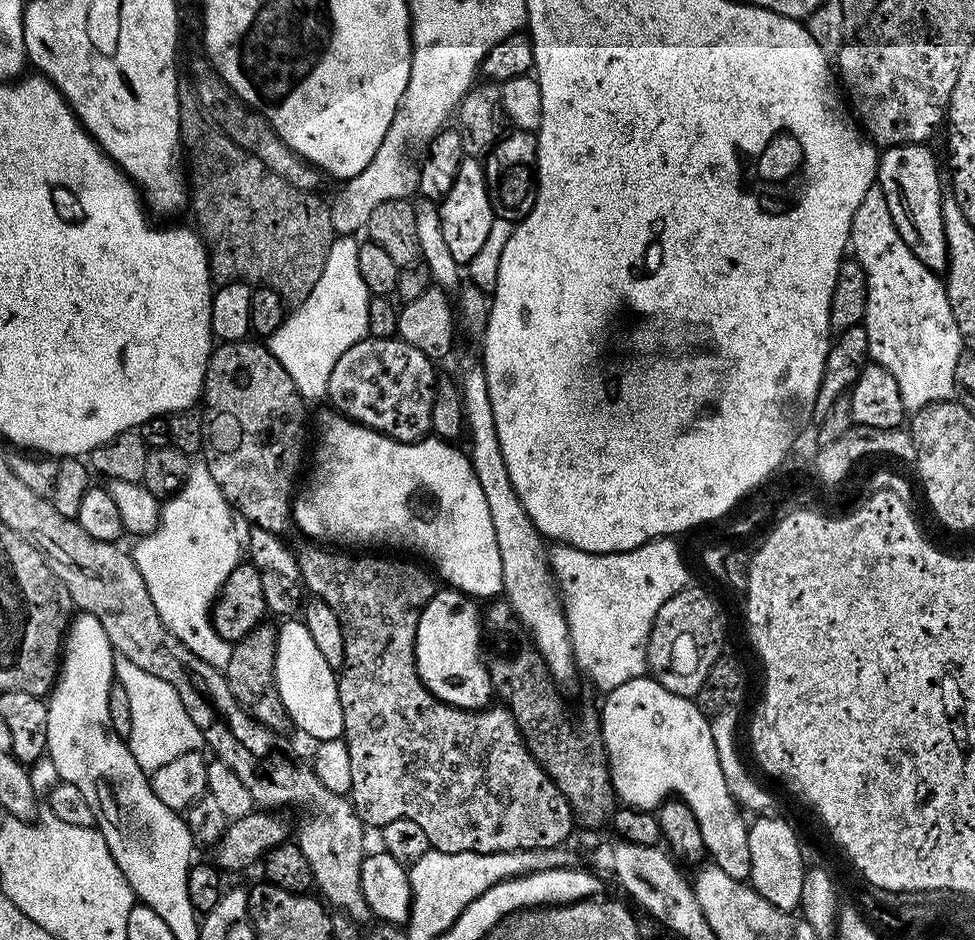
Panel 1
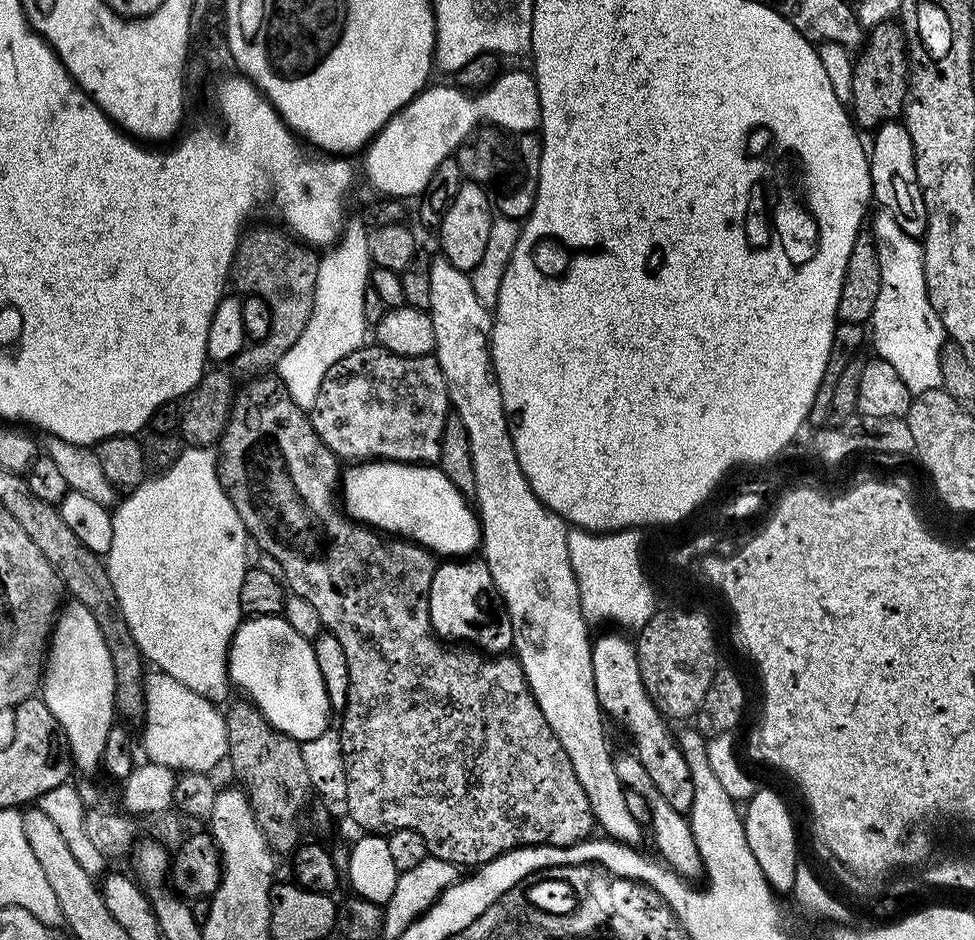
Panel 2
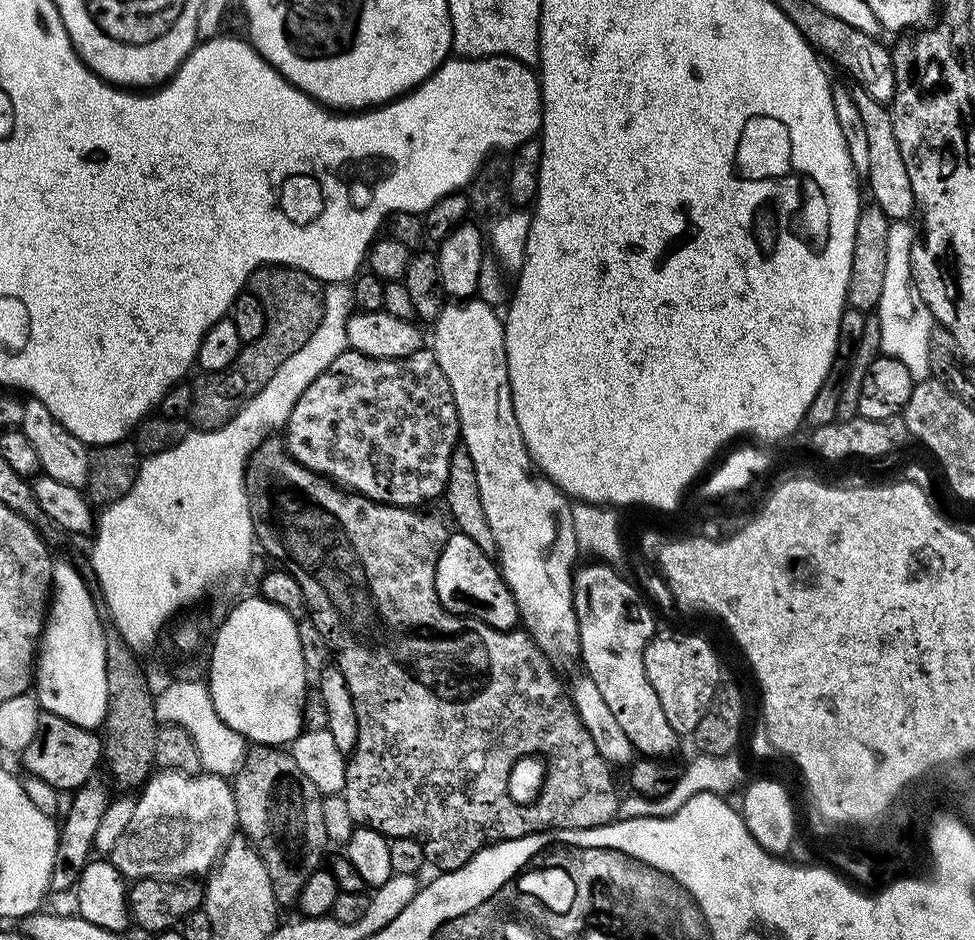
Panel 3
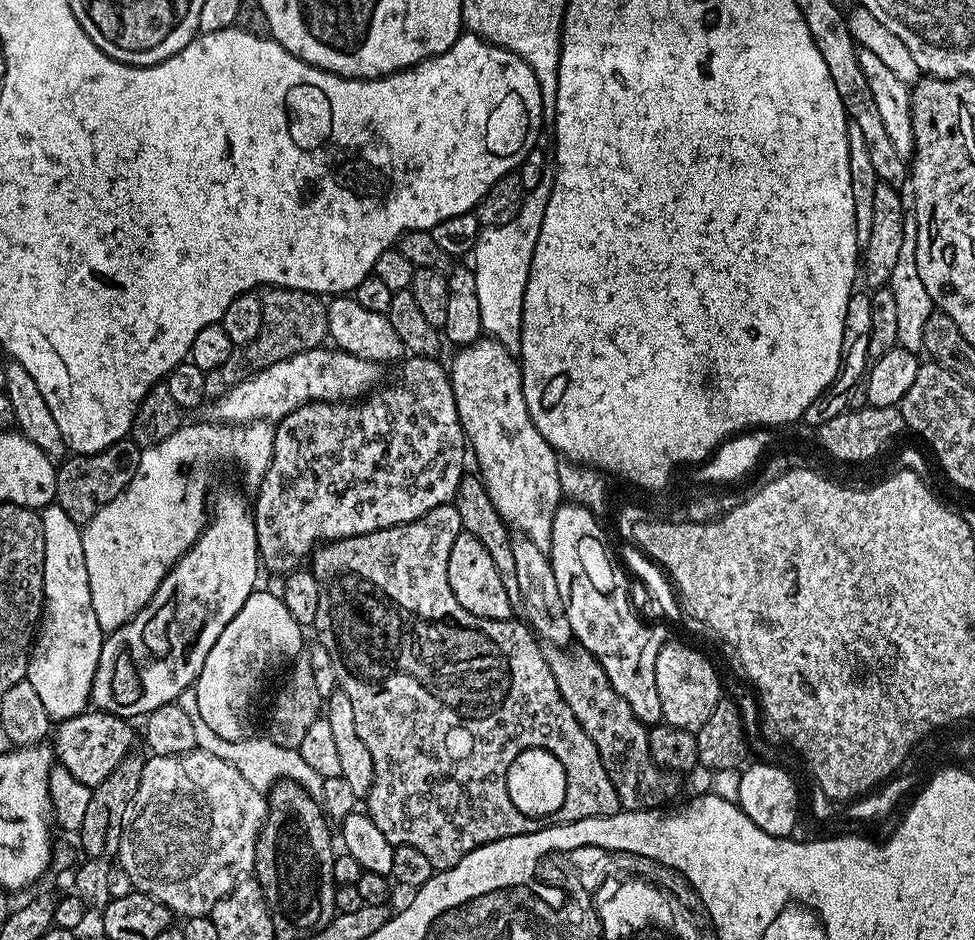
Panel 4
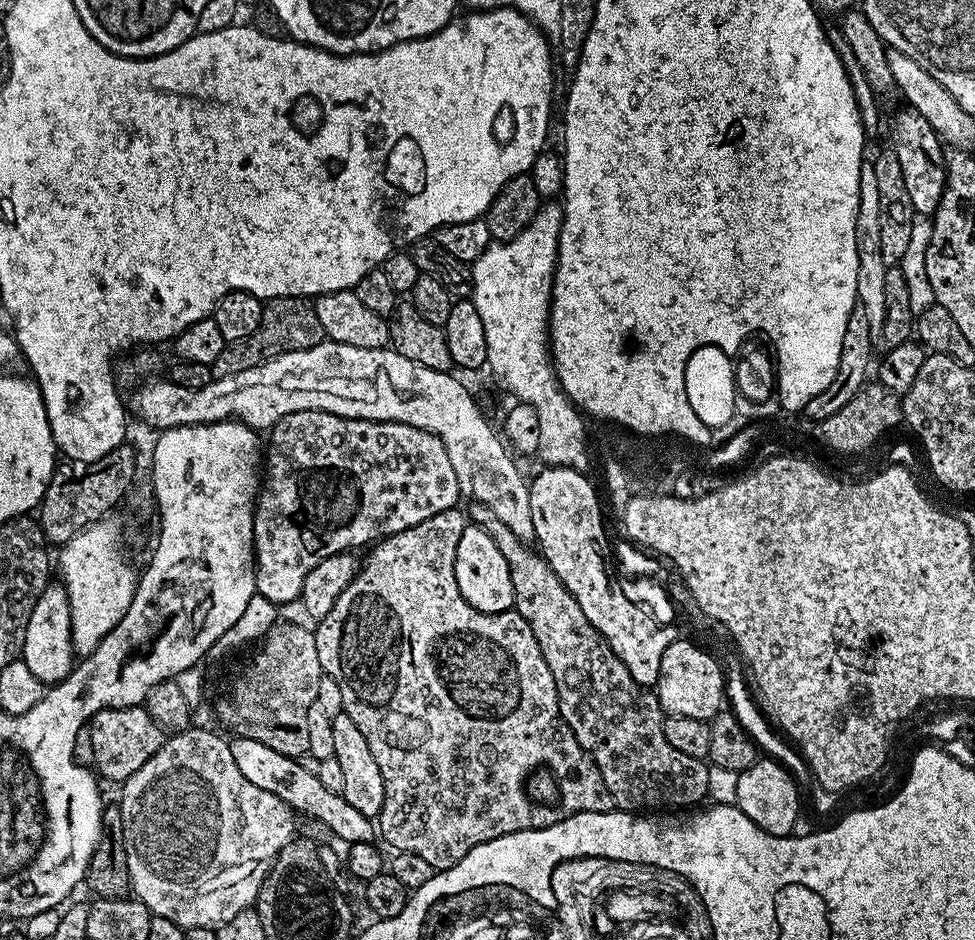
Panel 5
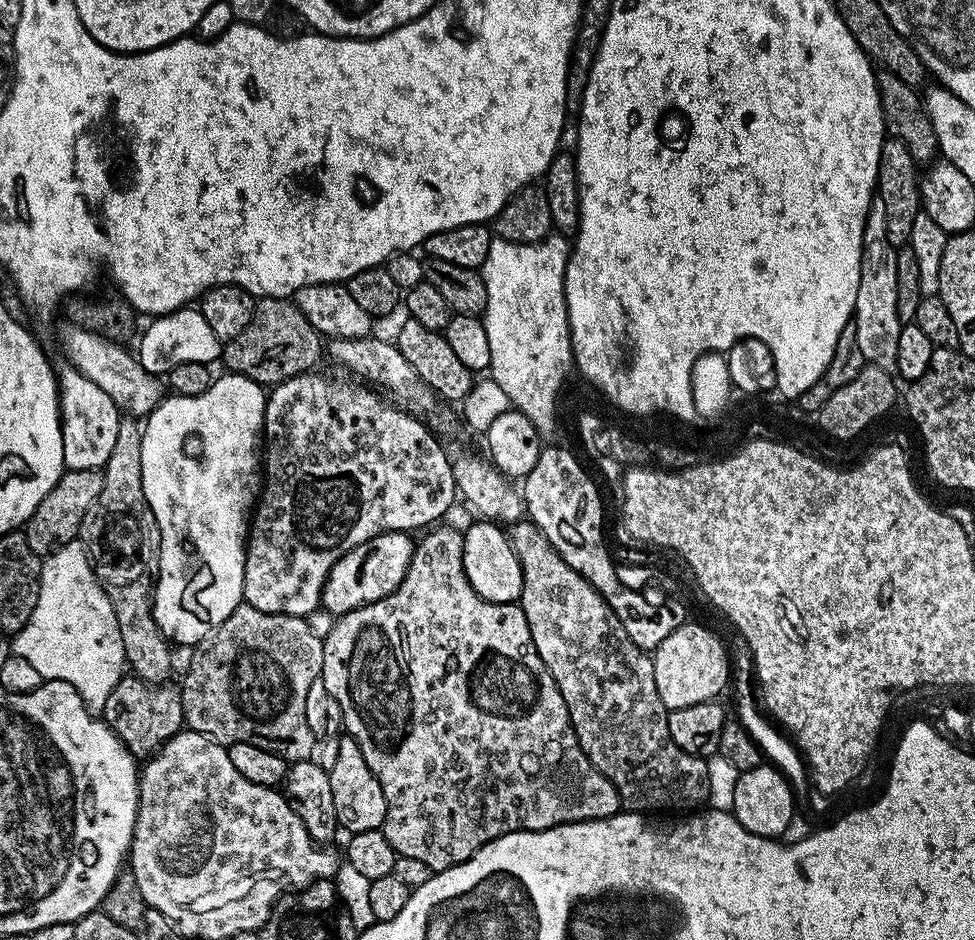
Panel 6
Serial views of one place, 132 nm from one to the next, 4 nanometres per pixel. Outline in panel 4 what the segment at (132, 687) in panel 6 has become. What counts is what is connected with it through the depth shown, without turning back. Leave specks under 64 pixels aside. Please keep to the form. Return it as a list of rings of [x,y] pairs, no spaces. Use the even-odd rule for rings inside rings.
[[[85,710],[77,716],[59,721],[54,728],[54,756],[59,767],[68,770],[74,779],[86,787],[96,788],[98,782],[110,778],[110,770],[114,770],[114,766],[118,766],[118,762],[125,760],[133,751],[132,743],[138,740],[138,736],[132,733],[128,724],[131,723],[125,717],[99,710]]]

